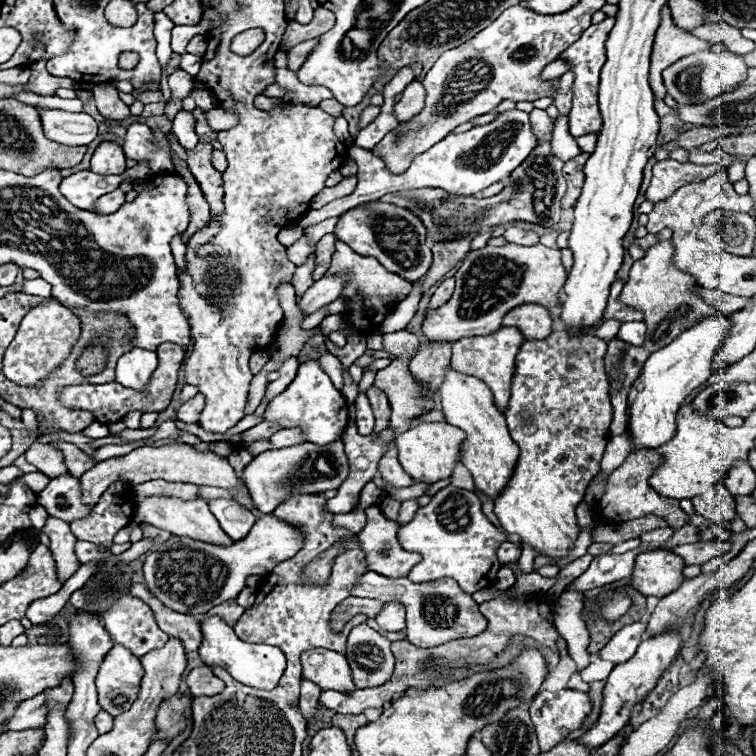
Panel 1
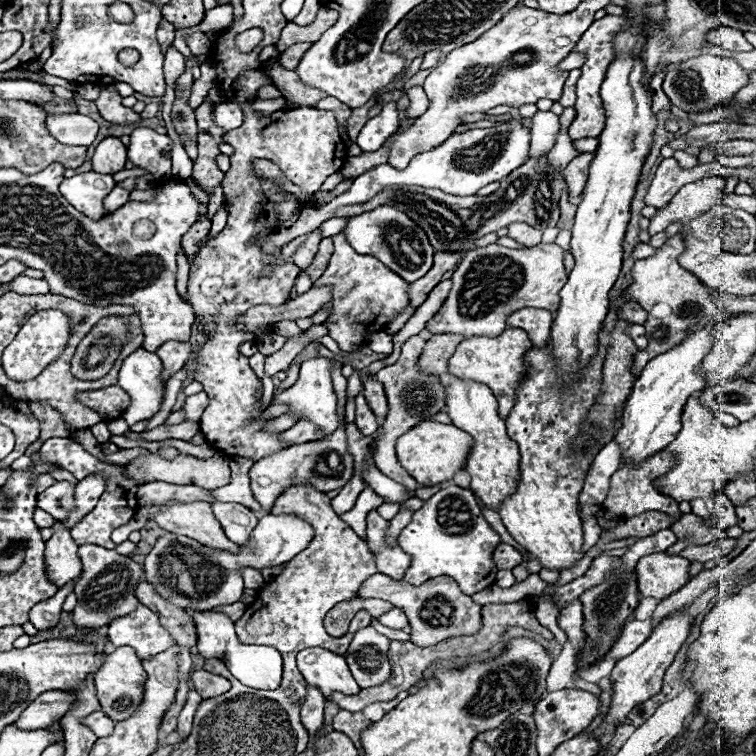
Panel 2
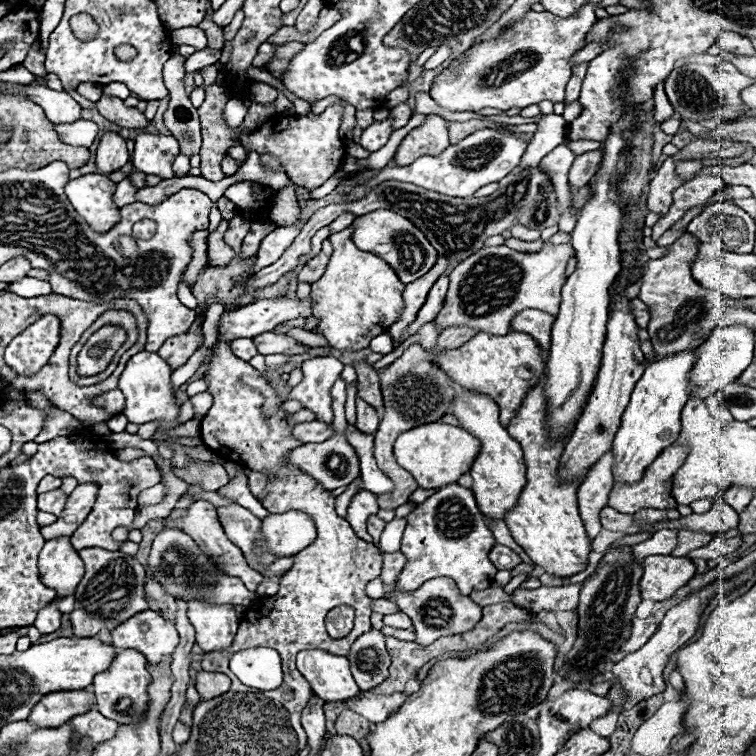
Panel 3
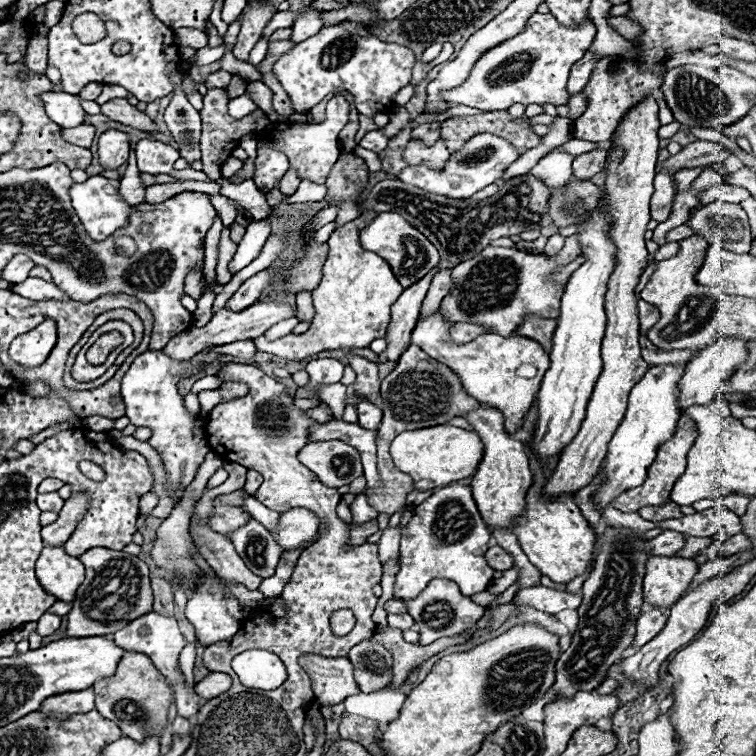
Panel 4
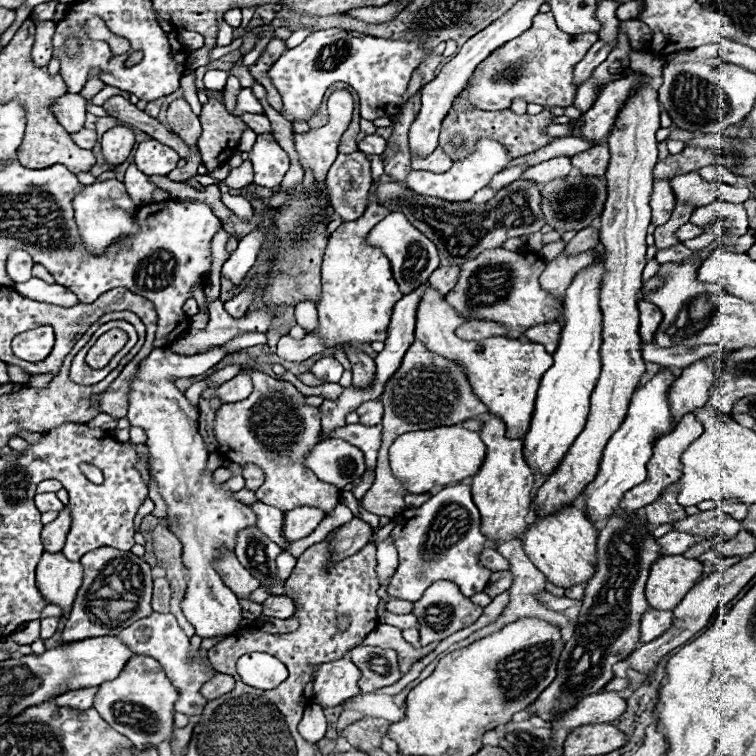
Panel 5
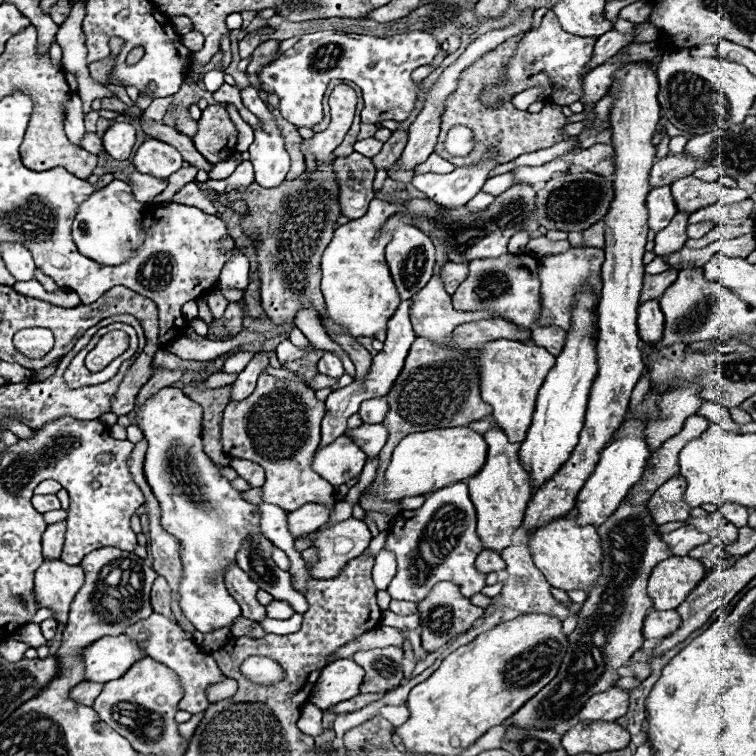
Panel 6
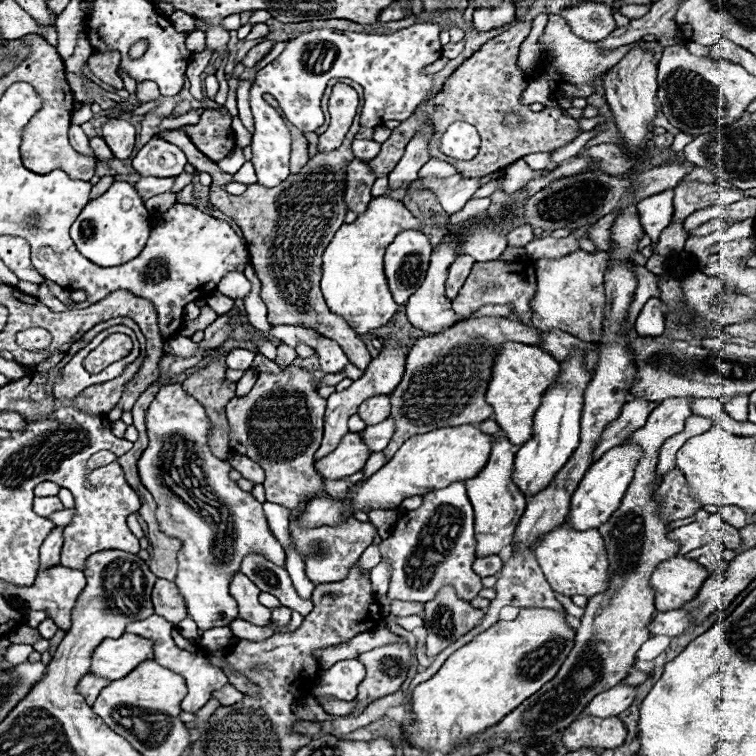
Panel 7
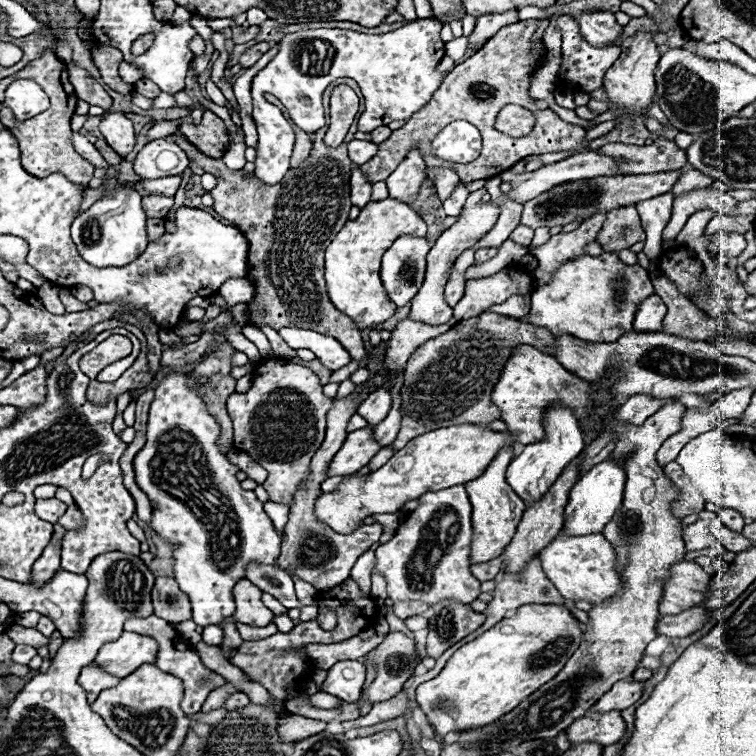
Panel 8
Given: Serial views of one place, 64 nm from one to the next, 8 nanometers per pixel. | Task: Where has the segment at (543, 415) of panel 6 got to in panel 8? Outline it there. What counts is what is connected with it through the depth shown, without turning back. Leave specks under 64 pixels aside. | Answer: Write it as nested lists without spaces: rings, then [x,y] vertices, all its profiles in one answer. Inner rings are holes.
[[[552,406],[548,412],[544,412],[542,424],[546,430],[546,442],[528,444],[522,454],[510,462],[506,472],[506,482],[524,500],[526,506],[542,498],[542,494],[546,494],[546,490],[550,490],[554,484],[554,478],[558,478],[558,474],[562,474],[562,470],[584,450],[584,434],[580,432],[572,410],[564,406]]]

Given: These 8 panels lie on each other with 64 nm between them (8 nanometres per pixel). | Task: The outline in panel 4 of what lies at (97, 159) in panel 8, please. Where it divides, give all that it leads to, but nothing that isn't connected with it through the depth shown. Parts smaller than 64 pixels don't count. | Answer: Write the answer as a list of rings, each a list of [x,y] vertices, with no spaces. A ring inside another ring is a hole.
[[[48,92],[42,94],[46,114],[58,124],[58,126],[80,126],[84,122],[84,110],[80,106],[78,96],[68,92]]]

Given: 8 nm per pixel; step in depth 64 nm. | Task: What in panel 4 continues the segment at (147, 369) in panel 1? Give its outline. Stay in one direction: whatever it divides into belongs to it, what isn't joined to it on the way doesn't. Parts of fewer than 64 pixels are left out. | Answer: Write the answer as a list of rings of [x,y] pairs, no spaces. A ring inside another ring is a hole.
[[[250,340],[224,344],[224,346],[214,346],[204,356],[204,362],[200,366],[194,366],[192,360],[176,362],[174,358],[170,358],[170,356],[166,356],[162,352],[148,350],[142,356],[138,356],[134,360],[134,364],[130,366],[130,370],[126,372],[126,376],[122,380],[122,398],[124,398],[124,404],[126,404],[126,416],[130,418],[130,424],[146,426],[146,428],[152,430],[152,436],[150,436],[148,444],[152,448],[156,448],[156,452],[160,454],[160,458],[164,462],[166,494],[172,496],[174,500],[178,500],[178,496],[182,496],[184,490],[192,484],[200,464],[204,462],[206,454],[210,452],[210,446],[208,446],[206,438],[194,434],[196,416],[192,416],[186,410],[184,398],[178,394],[176,382],[184,374],[202,372],[206,366],[210,366],[220,356],[230,354],[230,356],[240,356],[240,358],[252,358],[254,352],[256,352],[256,346]]]

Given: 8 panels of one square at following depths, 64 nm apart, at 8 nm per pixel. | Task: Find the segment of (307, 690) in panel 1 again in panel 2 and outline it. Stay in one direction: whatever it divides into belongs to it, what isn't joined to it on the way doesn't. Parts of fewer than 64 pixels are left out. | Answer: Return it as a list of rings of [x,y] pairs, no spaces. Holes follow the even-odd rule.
[[[308,686],[306,702],[302,706],[302,724],[314,740],[318,738],[324,724],[324,704],[326,698],[322,698],[322,694],[314,686]]]

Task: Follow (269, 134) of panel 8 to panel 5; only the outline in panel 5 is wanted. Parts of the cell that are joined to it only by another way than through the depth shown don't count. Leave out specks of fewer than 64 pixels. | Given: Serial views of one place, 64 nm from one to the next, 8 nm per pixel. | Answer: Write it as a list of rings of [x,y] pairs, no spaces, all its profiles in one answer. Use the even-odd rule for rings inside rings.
[[[242,88],[242,92],[238,94],[238,100],[236,100],[236,114],[240,116],[242,112],[256,112],[256,114],[264,114],[260,102],[256,100],[254,94],[246,94],[246,88]],[[272,132],[258,134],[250,162],[254,164],[254,184],[262,188],[278,188],[290,166],[288,154],[280,148]]]

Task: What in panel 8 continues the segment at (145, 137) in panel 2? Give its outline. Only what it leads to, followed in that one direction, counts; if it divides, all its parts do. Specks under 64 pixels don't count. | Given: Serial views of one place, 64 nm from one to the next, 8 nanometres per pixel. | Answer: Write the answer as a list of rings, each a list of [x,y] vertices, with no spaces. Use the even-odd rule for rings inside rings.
[[[170,138],[148,142],[134,160],[134,172],[140,178],[164,178],[182,174],[188,166],[186,152]]]

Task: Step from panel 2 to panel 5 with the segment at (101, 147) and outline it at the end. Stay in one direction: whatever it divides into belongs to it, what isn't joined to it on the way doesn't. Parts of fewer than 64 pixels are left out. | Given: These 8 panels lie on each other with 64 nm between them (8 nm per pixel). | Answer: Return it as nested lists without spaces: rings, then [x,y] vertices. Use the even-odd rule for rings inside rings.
[[[114,126],[102,136],[100,144],[102,144],[102,154],[106,162],[122,164],[124,160],[128,160],[132,152],[134,132],[130,130],[130,126]]]

